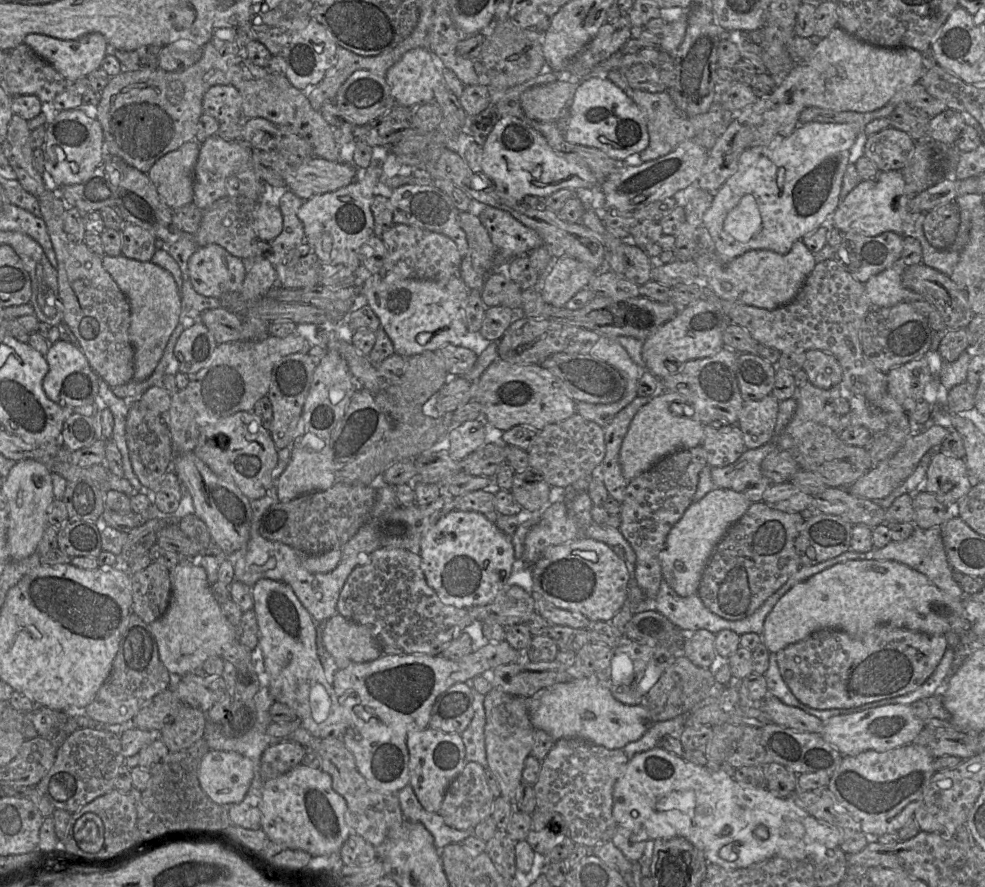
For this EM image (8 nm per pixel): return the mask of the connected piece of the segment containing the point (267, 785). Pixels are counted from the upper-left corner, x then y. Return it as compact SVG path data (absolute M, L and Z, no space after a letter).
M303 763L282 775L264 781L260 810L261 829L269 840L289 848L306 851L312 856L339 852L351 834L351 829L346 822L346 801L332 788L331 776L321 768L311 768Z

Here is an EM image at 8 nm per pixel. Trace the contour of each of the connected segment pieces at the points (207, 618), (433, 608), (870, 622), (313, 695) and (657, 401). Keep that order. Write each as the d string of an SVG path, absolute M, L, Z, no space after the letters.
M178 564L169 570L171 597L166 612L148 624L156 639L160 661L171 675L196 671L213 656L221 656L224 645L237 640L237 627L228 622L214 599L206 571L200 565Z
M397 547L377 548L365 565L351 572L339 595L337 613L366 626L383 654L396 655L437 656L474 622L469 609L441 602L426 582L419 554Z
M850 560L829 567L793 586L767 615L762 643L770 653L777 654L819 630L842 630L853 637L859 637L881 625L929 635L944 635L948 632L963 635L969 629L962 598L954 598L943 592L920 572L891 560Z
M260 579L252 586L259 626L259 646L269 676L269 690L275 701L292 708L302 726L316 738L342 739L347 730L346 711L333 686L327 681L316 645L317 623L286 583Z
M663 391L660 396L654 397L642 407L634 417L620 452L622 474L627 481L649 470L658 460L675 450L694 448L702 444L704 425L692 417L693 408L686 402L678 402L680 406L672 411L671 405L679 397L683 396L676 392Z

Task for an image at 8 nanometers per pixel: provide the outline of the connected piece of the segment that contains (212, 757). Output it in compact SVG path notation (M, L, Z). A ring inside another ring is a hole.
M209 750L198 769L202 790L220 805L242 802L253 777L254 763L236 752Z

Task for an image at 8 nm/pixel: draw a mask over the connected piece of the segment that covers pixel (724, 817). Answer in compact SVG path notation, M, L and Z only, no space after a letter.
M655 747L636 754L628 761L623 773L614 785L612 814L616 823L633 832L637 836L637 840L668 840L677 836L683 837L702 852L708 864L716 864L723 869L746 868L776 857L787 860L811 860L813 863L816 863L821 862L825 858L828 850L841 848L841 831L831 824L819 821L810 816L805 810L795 805L790 797L776 796L766 788L745 786L724 772L709 771L706 766L698 766L687 762L683 757L671 754L661 747Z

